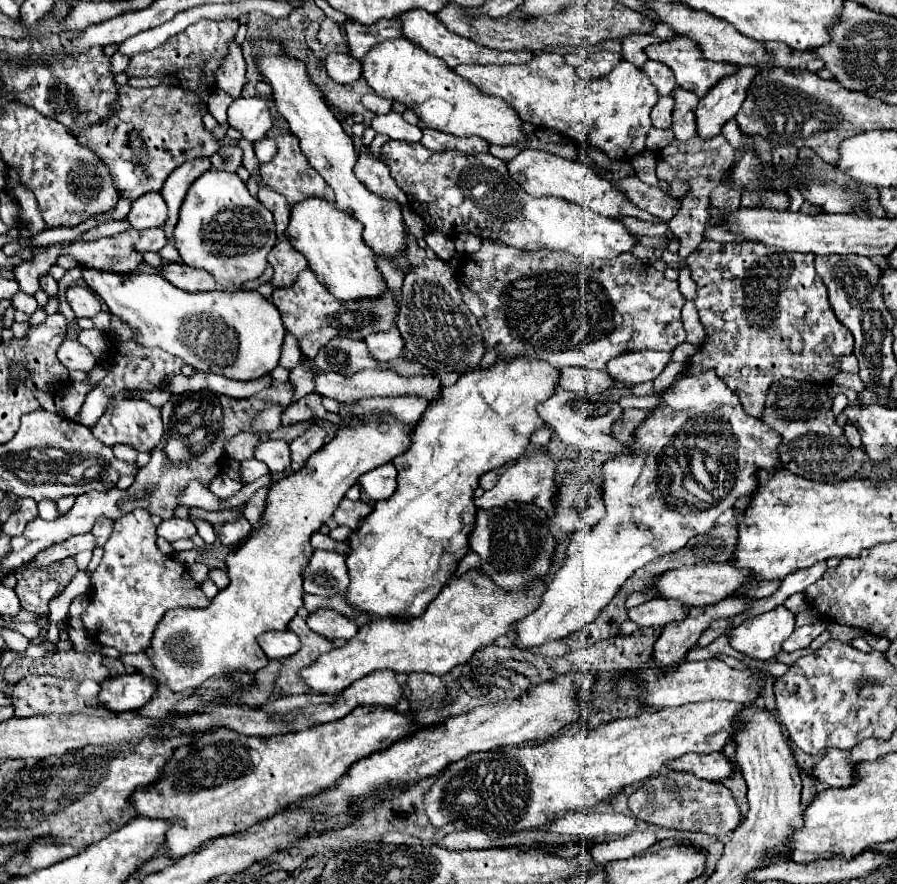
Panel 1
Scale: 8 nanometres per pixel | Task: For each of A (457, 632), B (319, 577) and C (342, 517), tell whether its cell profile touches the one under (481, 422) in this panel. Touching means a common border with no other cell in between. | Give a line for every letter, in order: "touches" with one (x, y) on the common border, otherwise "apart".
A: touches (414, 617)
B: touches (347, 573)
C: touches (364, 517)

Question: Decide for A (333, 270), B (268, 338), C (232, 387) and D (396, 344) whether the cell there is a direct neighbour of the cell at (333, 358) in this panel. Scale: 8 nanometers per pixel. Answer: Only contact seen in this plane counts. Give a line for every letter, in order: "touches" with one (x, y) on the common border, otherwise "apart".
A: apart
B: apart
C: apart
D: touches (371, 354)

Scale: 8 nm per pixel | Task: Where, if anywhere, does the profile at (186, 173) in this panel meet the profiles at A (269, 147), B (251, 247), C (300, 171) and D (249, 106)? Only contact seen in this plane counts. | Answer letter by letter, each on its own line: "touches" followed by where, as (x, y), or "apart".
A: apart
B: touches (182, 203)
C: apart
D: apart

